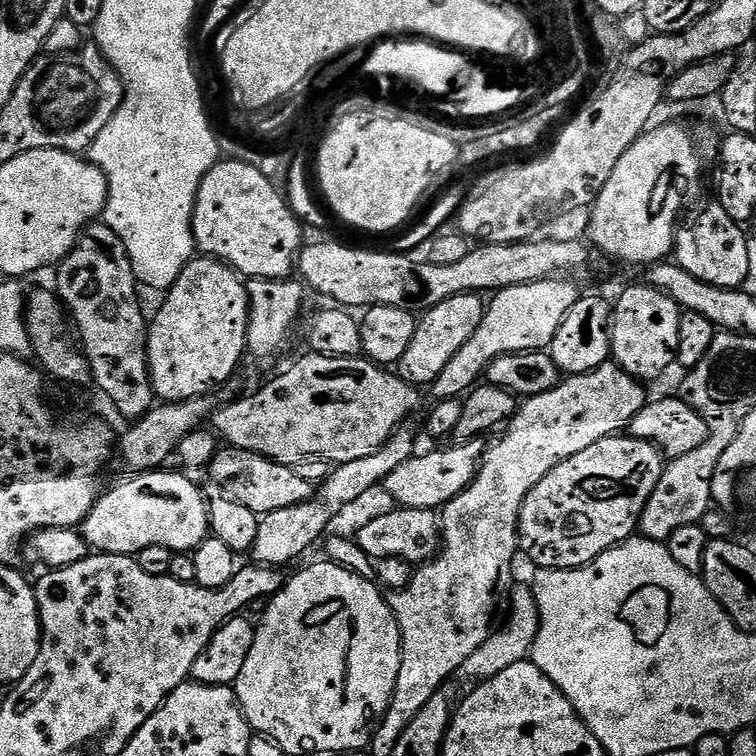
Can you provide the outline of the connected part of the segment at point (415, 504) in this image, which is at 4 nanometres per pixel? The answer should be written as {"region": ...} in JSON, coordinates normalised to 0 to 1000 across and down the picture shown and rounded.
{"region":[[[639,581],[599,586],[599,593],[582,593],[578,598],[566,598],[562,603],[546,602],[545,607],[532,611],[526,622],[513,628],[505,642],[524,660],[525,668],[536,672],[586,673],[589,667],[601,660],[611,648],[624,642],[630,624],[635,619],[636,604],[643,597]]]}

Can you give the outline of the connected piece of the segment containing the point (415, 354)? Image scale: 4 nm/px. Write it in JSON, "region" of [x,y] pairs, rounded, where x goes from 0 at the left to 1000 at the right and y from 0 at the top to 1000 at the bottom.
{"region":[[[618,386],[565,409],[554,419],[548,437],[548,448],[544,450],[537,468],[532,468],[526,496],[546,511],[570,509],[571,504],[579,500],[579,495],[585,495],[590,479],[595,479],[595,474],[601,474],[601,468],[606,468],[606,463],[611,463],[611,458],[622,452],[622,442],[632,437],[642,406],[642,398],[634,390]]]}

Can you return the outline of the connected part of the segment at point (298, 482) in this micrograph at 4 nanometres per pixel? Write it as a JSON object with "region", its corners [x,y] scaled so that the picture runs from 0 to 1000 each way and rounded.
{"region":[[[292,591],[272,624],[274,628],[280,628],[283,639],[292,640],[302,649],[298,651],[300,660],[315,663],[320,669],[325,669],[325,675],[345,685],[362,675],[378,675],[384,669],[403,667],[415,655],[414,636],[398,632],[390,618],[362,608],[358,603],[348,603],[319,593]]]}

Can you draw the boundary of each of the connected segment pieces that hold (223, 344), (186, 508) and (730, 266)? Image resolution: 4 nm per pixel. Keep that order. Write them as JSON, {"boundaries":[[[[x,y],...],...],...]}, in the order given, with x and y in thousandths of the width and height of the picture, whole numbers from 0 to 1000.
{"boundaries":[[[[257,341],[241,357],[241,362],[228,374],[228,380],[221,382],[217,403],[206,413],[206,419],[200,419],[196,435],[196,488],[201,501],[201,515],[208,525],[217,532],[231,532],[234,529],[250,529],[258,524],[274,524],[290,508],[296,508],[312,492],[312,485],[317,481],[317,475],[325,471],[328,459],[328,377],[320,369],[311,354],[303,354],[295,344],[284,341]]],[[[242,623],[188,624],[176,635],[136,652],[111,687],[108,708],[118,726],[144,735],[179,737],[193,722],[220,722],[229,733],[249,733],[278,709],[276,663]]],[[[951,267],[934,271],[922,286],[907,291],[894,302],[893,348],[899,349],[907,362],[918,362],[918,368],[939,378],[983,382],[995,360],[995,333],[984,313],[985,303],[974,296],[960,278],[955,278]]]]}

